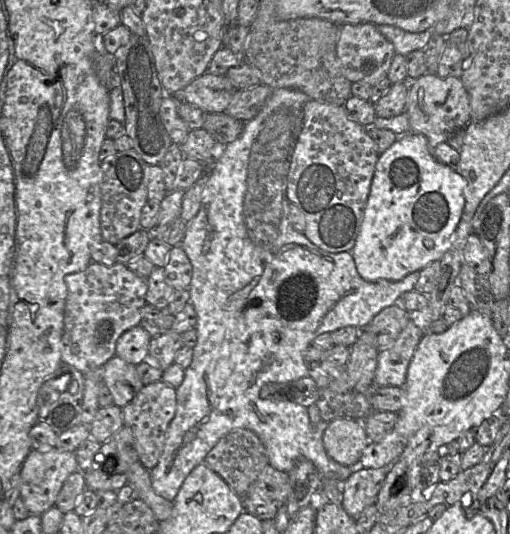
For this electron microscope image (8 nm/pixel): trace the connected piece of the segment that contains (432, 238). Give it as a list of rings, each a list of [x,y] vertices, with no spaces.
[[[408,132],[399,136],[396,142],[379,155],[360,231],[351,250],[360,277],[368,282],[400,281],[408,274],[440,261],[450,249],[454,232],[461,220],[465,207],[465,188],[463,176],[434,157],[424,135]]]

